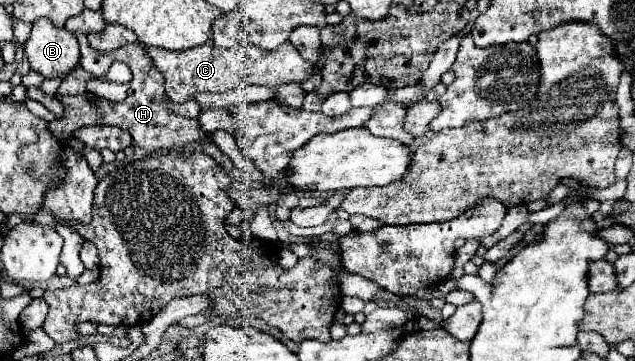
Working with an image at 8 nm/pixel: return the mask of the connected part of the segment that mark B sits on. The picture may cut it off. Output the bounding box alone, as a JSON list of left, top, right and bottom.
[25,18,79,78]

